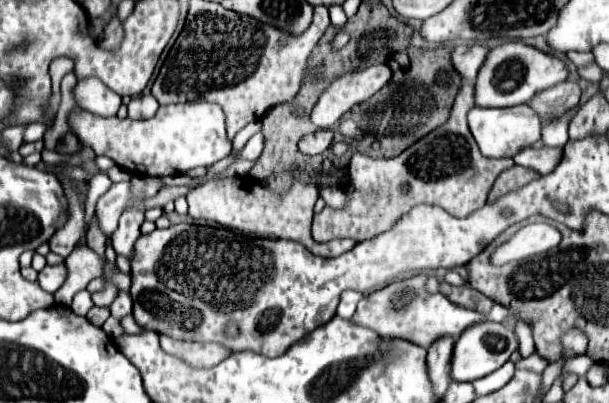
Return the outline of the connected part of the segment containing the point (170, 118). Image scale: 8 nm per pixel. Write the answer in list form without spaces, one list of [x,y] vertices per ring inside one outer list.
[[[214,102],[160,106],[148,120],[120,120],[116,116],[102,118],[78,110],[70,116],[70,126],[96,154],[112,158],[120,168],[134,176],[180,176],[198,166],[212,166],[232,152],[232,142],[226,134],[226,114],[222,106]]]

